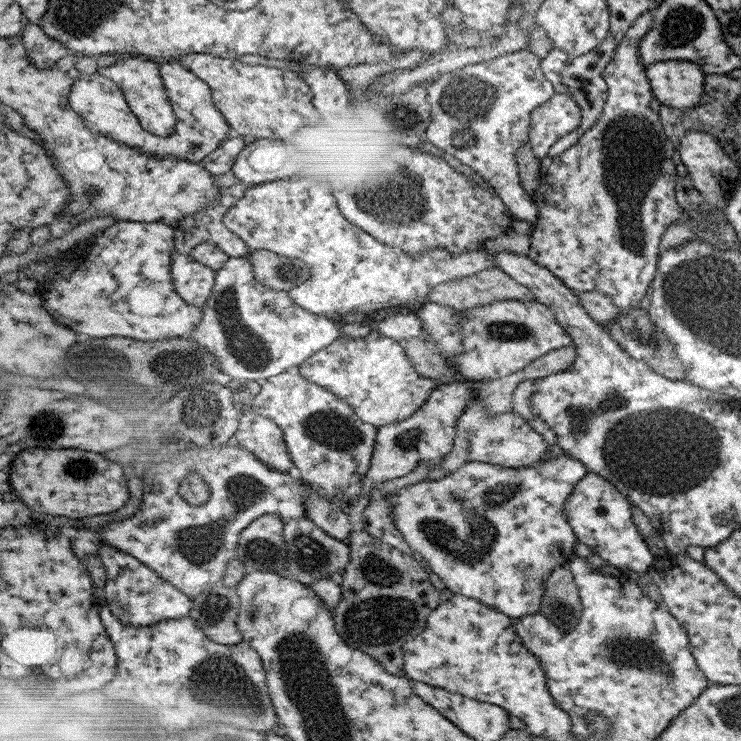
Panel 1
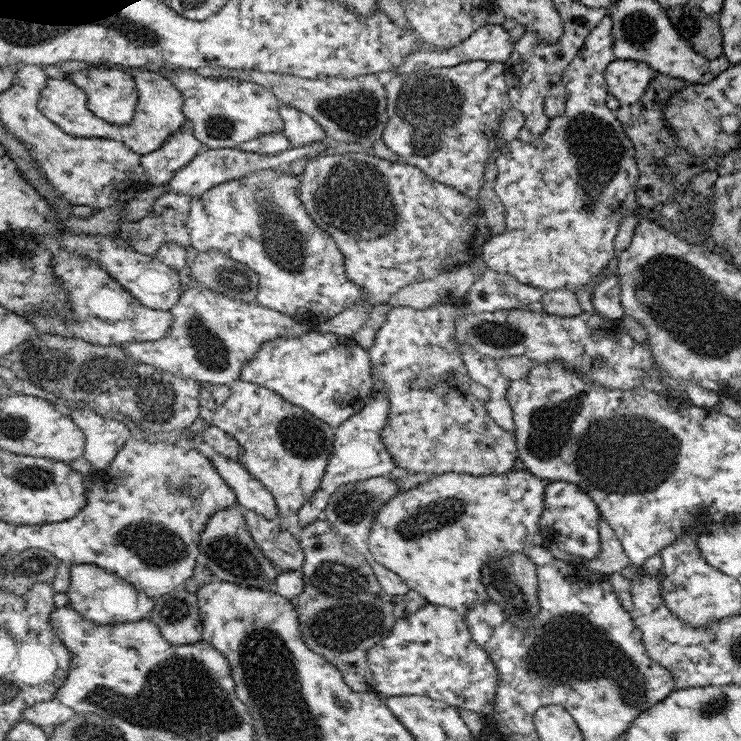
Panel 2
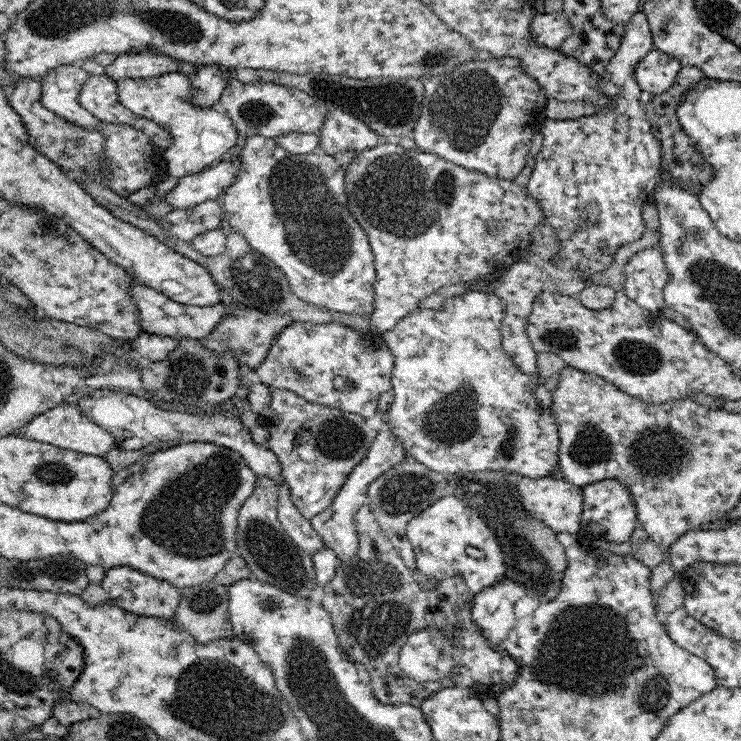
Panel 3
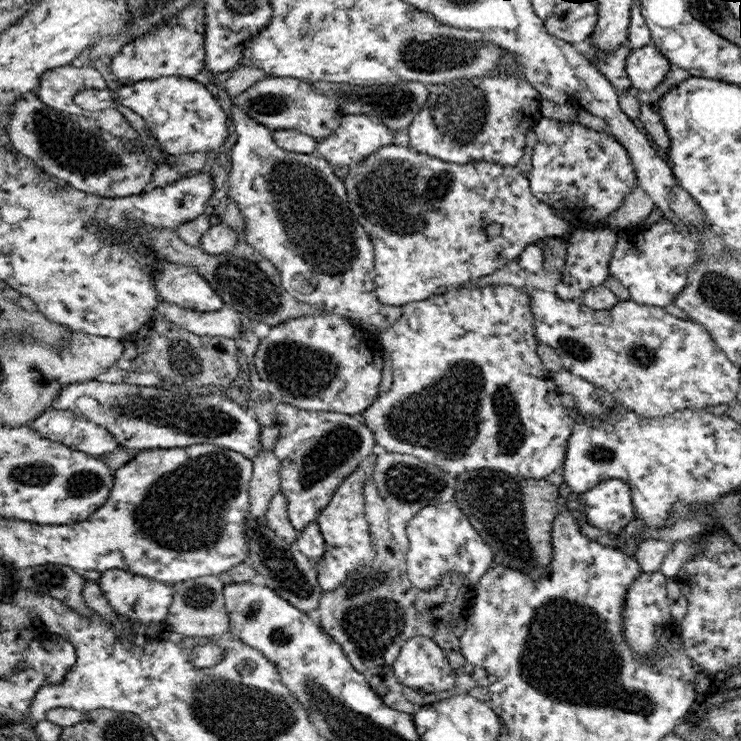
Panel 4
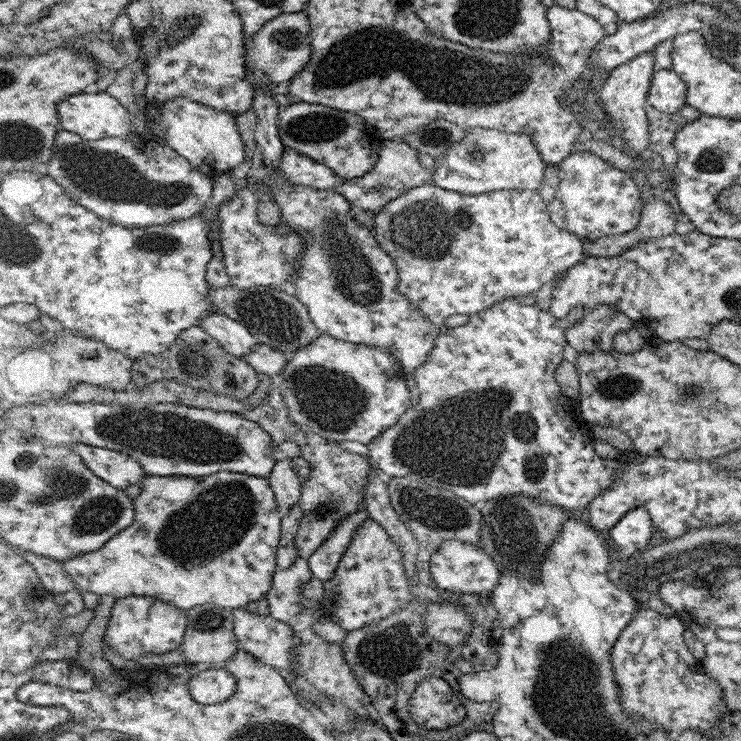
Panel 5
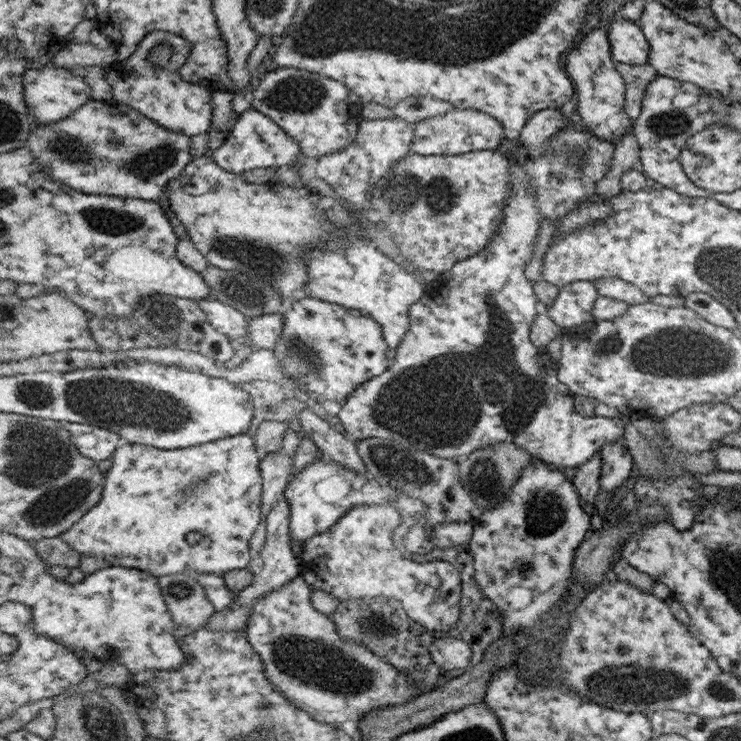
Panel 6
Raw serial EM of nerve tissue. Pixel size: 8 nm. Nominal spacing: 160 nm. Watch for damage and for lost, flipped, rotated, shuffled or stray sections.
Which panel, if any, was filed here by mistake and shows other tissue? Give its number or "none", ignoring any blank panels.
none

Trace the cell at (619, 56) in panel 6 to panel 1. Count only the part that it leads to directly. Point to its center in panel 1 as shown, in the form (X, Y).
(681, 86)

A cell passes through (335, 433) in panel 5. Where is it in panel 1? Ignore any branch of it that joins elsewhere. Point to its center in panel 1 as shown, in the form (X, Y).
(373, 374)

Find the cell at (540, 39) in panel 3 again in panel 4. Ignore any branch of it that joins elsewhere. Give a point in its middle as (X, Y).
(573, 22)

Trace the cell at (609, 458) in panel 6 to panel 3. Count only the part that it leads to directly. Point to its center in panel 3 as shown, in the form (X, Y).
(610, 512)

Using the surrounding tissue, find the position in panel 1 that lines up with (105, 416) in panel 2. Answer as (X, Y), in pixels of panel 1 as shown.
(141, 411)

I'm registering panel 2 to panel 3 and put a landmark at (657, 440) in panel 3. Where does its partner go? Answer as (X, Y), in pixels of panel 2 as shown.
(621, 443)

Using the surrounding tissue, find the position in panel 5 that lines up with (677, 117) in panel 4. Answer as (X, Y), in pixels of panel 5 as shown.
(705, 156)

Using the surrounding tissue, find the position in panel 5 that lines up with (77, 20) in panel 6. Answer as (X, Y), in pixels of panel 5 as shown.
(107, 47)

